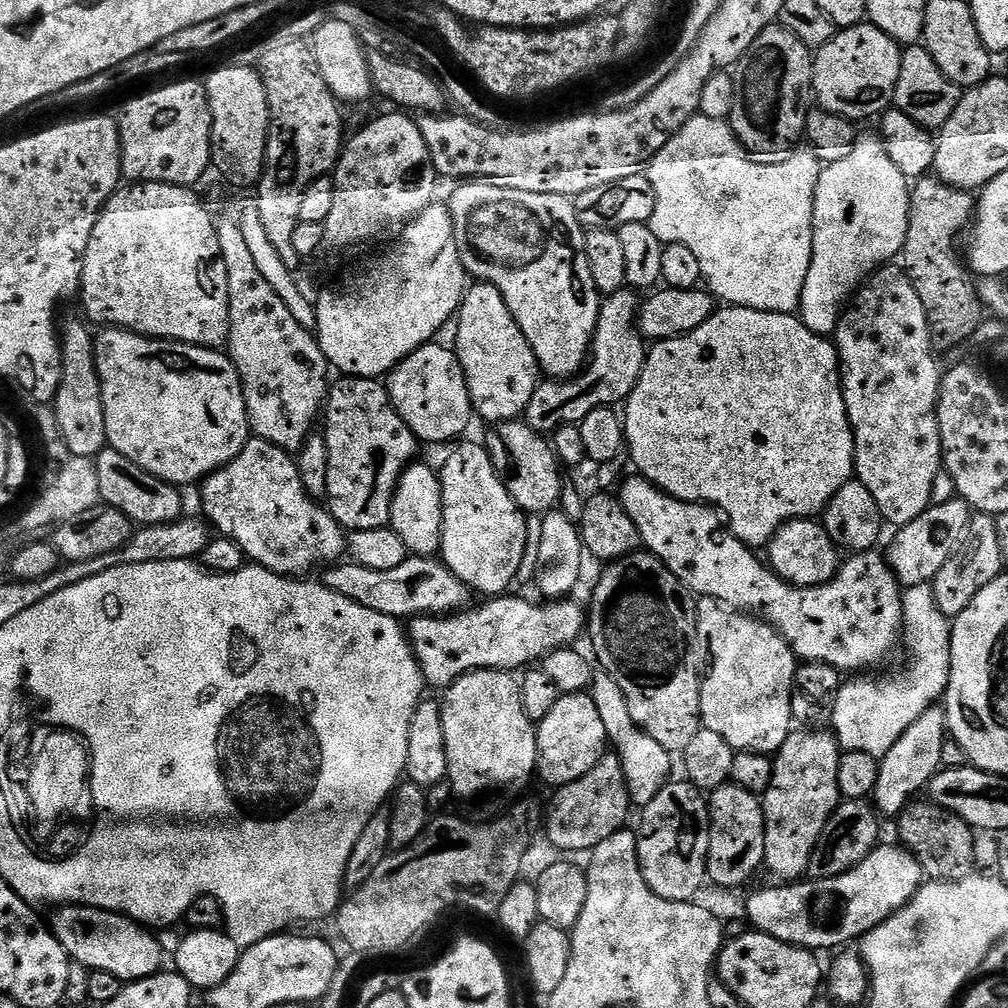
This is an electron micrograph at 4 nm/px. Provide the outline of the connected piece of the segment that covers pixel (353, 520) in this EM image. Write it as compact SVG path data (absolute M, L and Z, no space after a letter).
M362 376L340 379L344 380L338 381L337 384L335 381L331 385L326 407L322 412L322 435L328 451L326 507L345 530L361 532L386 528L390 524L396 483L400 481L405 469L417 459L418 441L416 435L406 426L406 422L397 414L388 396L387 387L379 379Z

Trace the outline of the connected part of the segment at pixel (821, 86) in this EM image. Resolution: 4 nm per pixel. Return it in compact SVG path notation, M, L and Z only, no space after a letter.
M871 22L856 24L837 31L836 37L815 53L812 91L819 107L861 122L867 116L879 117L893 103L901 70L901 45Z

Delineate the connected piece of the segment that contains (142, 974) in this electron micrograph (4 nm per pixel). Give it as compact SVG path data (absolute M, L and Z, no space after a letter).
M64 906L59 909L54 923L54 935L60 939L62 946L69 957L85 970L93 972L105 971L123 982L147 980L149 976L156 975L165 967L166 955L160 948L157 937L145 925L121 916L119 912L107 912L105 908L90 908L87 906Z

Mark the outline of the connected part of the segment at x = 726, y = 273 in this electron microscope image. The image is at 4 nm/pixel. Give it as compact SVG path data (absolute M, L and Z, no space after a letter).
M695 115L687 120L676 135L669 138L664 146L651 158L646 168L648 181L654 186L654 214L648 220L650 230L654 230L654 238L658 238L661 244L681 244L686 246L698 258L698 266L703 283L707 291L717 301L734 308L749 308L750 310L762 310L763 312L787 312L795 313L800 307L800 295L806 286L806 274L810 274L810 262L812 261L812 215L814 214L814 198L816 187L820 177L822 160L819 160L817 149L811 146L793 147L775 158L761 158L753 154L740 143L730 130L728 120L715 120L709 116Z

